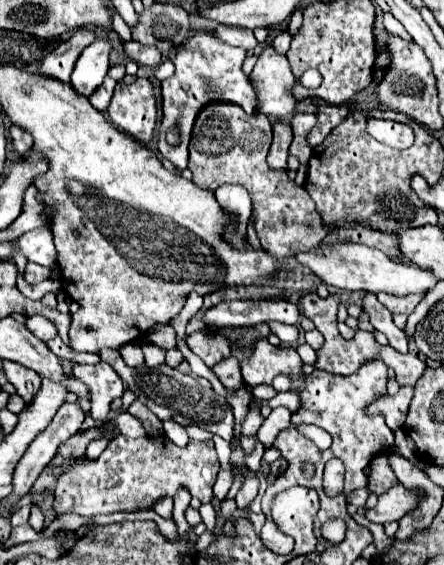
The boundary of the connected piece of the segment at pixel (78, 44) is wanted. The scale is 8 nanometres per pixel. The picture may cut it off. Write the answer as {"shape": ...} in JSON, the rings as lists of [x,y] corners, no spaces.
{"shape":[[[84,29],[76,31],[68,41],[60,43],[52,53],[48,53],[38,67],[38,75],[58,79],[68,83],[68,77],[72,73],[72,65],[76,65],[76,57],[82,53],[86,45],[90,45],[96,39],[94,33],[84,33]]]}

